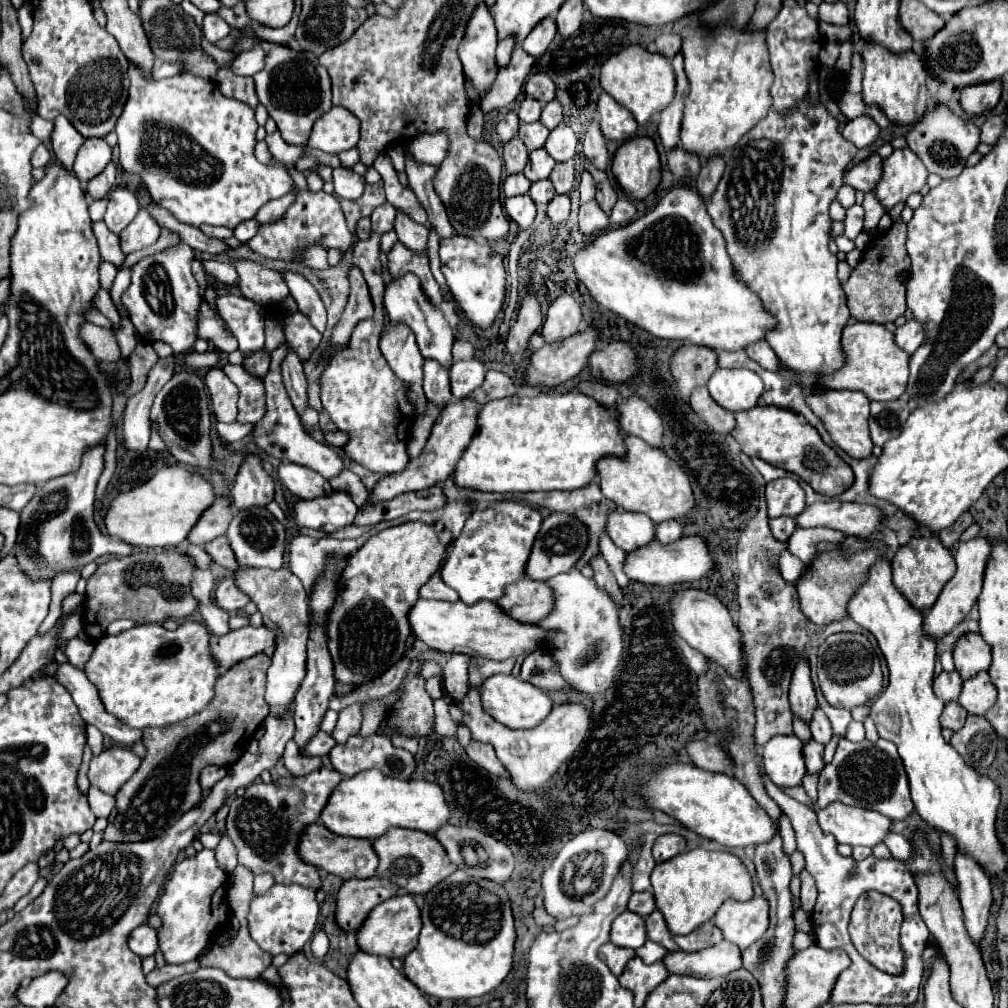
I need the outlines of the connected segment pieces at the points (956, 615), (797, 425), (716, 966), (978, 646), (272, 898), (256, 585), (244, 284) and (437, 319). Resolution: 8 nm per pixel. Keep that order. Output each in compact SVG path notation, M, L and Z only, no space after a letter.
M975 536L967 542L959 542L959 548L955 550L955 562L957 562L957 572L955 576L945 584L943 592L939 594L937 602L933 608L927 610L925 620L923 620L923 628L927 634L941 638L943 634L951 632L961 620L965 620L965 616L969 614L969 610L973 608L973 604L977 602L979 594L981 594L981 586L983 586L983 576L985 576L985 566L991 554L991 540L987 536Z
M757 404L753 410L735 414L735 420L737 424L731 436L739 442L745 454L797 474L821 496L839 496L851 488L855 480L853 470L821 440L819 432L801 414L771 404Z
M721 940L719 944L699 952L669 952L663 958L663 964L669 974L721 978L741 968L741 950L733 942Z
M967 632L955 642L953 658L955 658L955 670L961 674L961 678L963 680L973 678L981 670L989 668L991 648L981 638L979 632Z
M273 884L265 894L253 894L251 908L247 914L251 938L273 956L297 954L305 946L305 942L311 940L313 930L315 930L315 922L319 914L319 904L317 904L315 894L317 894L315 888L299 886L299 884L287 884L287 886Z
M241 568L235 572L237 586L251 596L251 600L257 604L259 612L263 614L265 626L277 630L277 646L273 654L273 662L267 670L267 694L265 700L269 704L269 716L273 718L287 718L291 714L291 704L295 700L295 694L305 678L307 666L307 640L309 640L309 626L307 626L307 592L301 586L299 578L291 574L291 570L245 570Z
M249 260L239 262L235 268L239 272L239 280L241 280L239 288L241 288L243 296L251 298L253 302L257 302L261 306L277 304L279 300L283 300L291 294L283 276L275 270L263 268Z
M405 274L399 280L393 280L389 284L389 288L385 290L385 310L389 314L391 324L403 324L407 326L415 338L417 338L417 346L421 350L423 358L433 358L437 360L443 368L451 368L453 358L451 358L451 346L455 342L453 330L449 326L449 322L445 320L441 308L433 306L425 294L419 288L419 278L415 274Z

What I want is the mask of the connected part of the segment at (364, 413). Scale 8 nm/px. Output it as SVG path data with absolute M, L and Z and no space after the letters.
M389 202L377 206L371 214L371 238L357 242L353 248L353 264L363 272L369 292L375 304L375 314L369 320L361 320L355 330L349 346L337 350L321 374L321 402L325 412L333 418L339 430L349 432L349 444L343 446L345 454L361 464L363 468L379 474L403 472L407 468L407 434L409 426L415 422L413 408L407 400L405 384L389 370L381 350L379 336L383 328L383 280L381 280L381 262L379 262L379 236L387 230L393 230L397 210Z

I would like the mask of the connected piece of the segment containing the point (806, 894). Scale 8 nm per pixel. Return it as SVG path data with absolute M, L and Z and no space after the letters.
M803 870L801 872L801 908L811 914L813 910L813 904L815 904L815 898L817 898L817 888L815 888L815 880L813 876Z

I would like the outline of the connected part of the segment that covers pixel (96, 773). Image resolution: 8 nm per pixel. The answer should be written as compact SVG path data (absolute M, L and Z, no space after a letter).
M107 748L99 756L91 758L89 782L105 794L117 794L117 790L133 776L139 768L141 758L137 758L129 748Z

